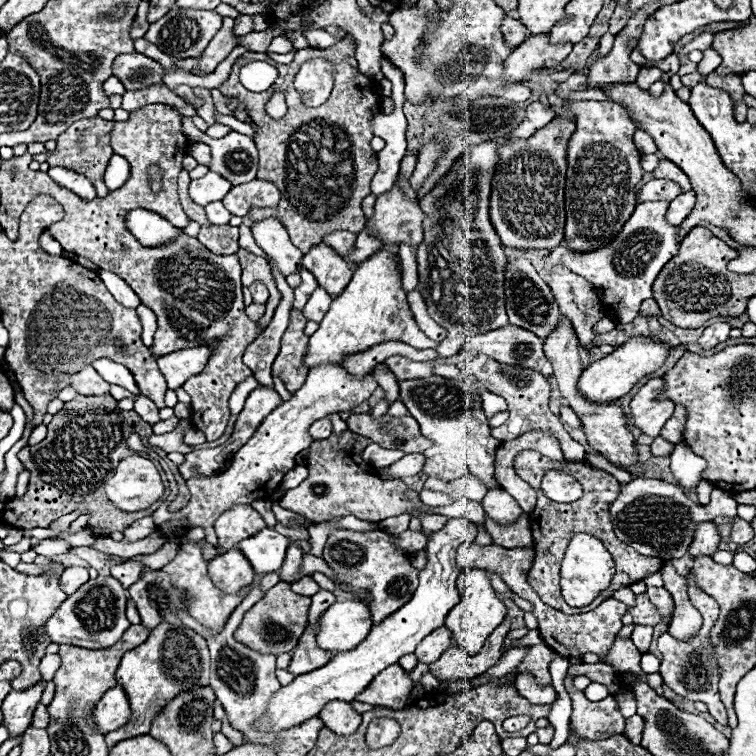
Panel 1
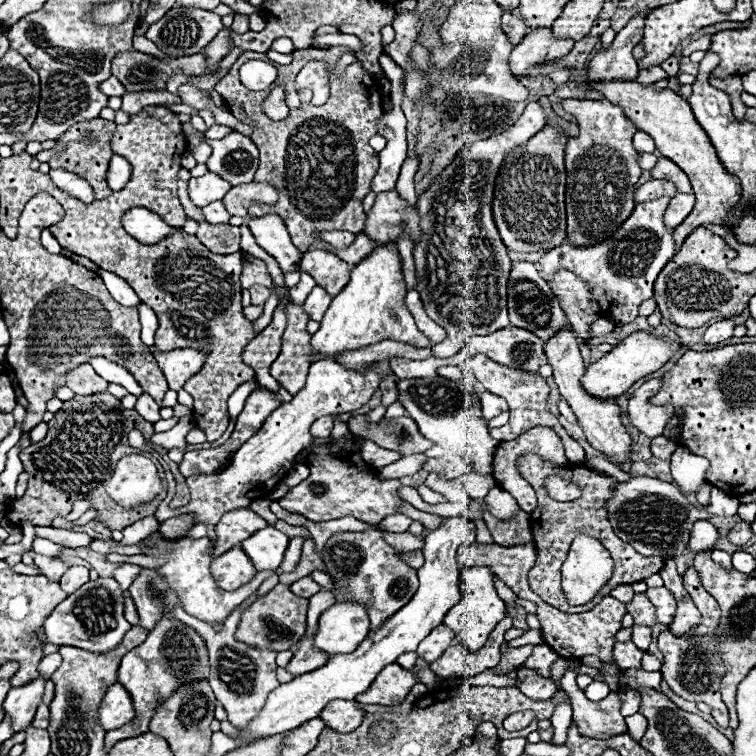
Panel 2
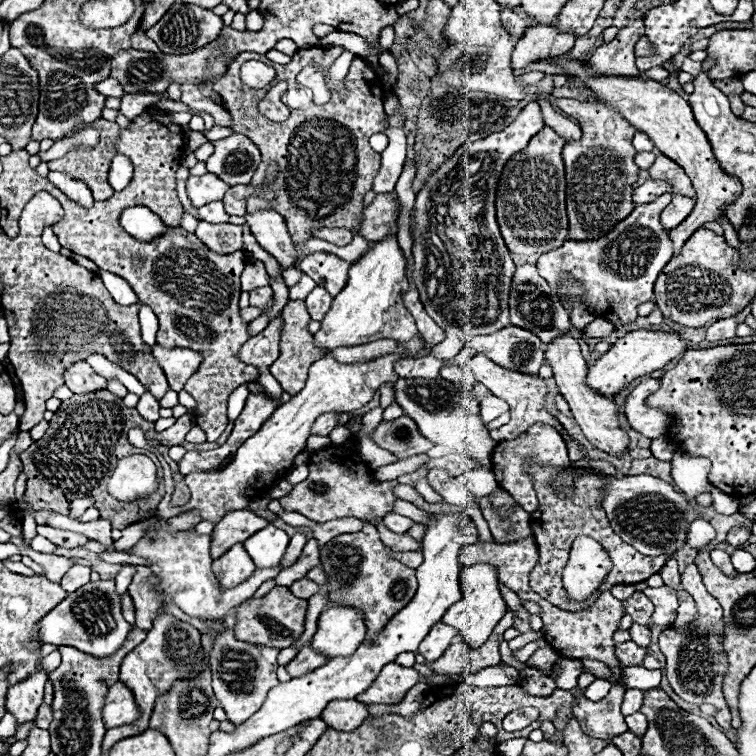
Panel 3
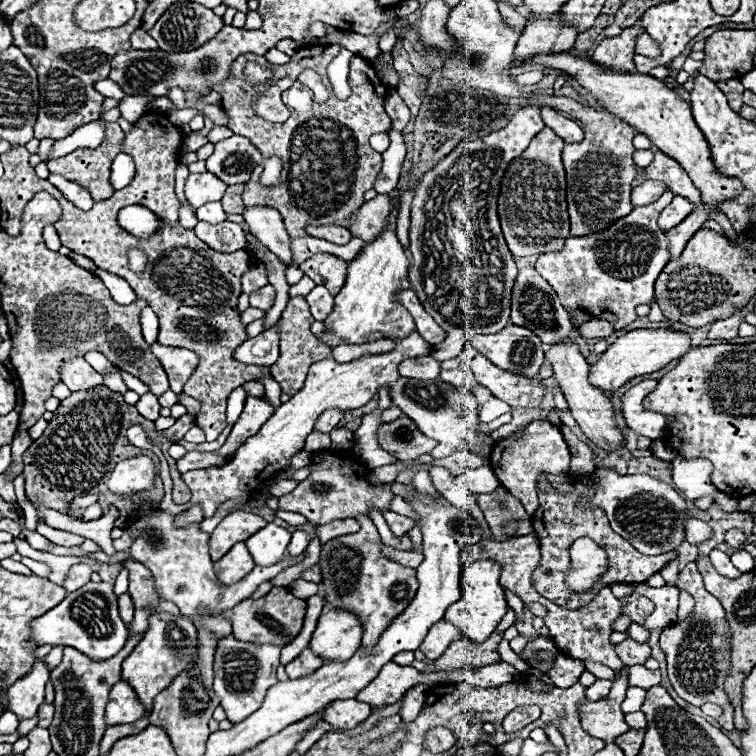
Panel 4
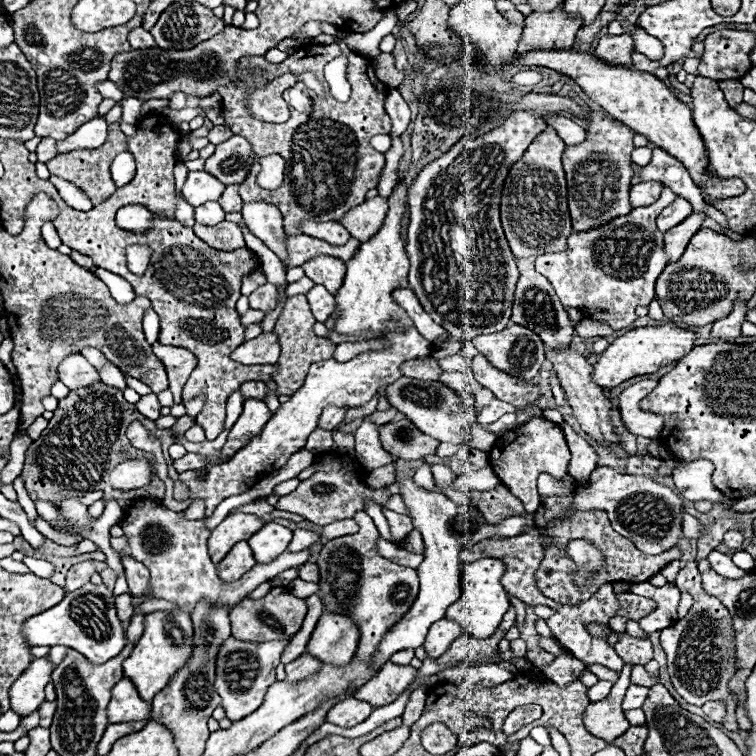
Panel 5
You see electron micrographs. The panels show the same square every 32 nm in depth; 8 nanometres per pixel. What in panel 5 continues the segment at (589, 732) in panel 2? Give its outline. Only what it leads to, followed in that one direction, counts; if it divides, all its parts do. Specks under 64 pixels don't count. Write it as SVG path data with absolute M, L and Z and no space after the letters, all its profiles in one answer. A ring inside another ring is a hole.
M560 655L553 662L541 669L545 676L560 686L566 686L579 678L586 666L577 658ZM624 664L608 698L600 702L590 702L586 706L584 726L592 736L602 738L606 742L614 742L618 736L622 736L630 728L622 712L622 700L624 700L626 688L630 686L630 668L632 664Z

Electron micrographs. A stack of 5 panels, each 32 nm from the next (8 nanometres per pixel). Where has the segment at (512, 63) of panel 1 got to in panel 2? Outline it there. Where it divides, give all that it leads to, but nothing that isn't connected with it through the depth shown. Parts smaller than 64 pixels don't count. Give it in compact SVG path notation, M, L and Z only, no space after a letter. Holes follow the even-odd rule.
M532 30L518 46L514 46L508 58L510 74L514 78L524 78L532 66L556 64L572 50L572 46L572 40L554 40L552 30Z

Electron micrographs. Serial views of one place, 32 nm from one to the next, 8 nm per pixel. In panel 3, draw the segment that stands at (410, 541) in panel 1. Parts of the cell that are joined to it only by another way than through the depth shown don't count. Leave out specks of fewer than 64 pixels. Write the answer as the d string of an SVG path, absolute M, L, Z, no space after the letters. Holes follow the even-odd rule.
M382 520L376 522L376 528L378 528L384 544L390 546L394 552L412 552L412 550L420 550L420 546L422 546L422 542L414 540L408 532L406 532L406 534L394 534L394 532L390 532L390 530L382 524Z

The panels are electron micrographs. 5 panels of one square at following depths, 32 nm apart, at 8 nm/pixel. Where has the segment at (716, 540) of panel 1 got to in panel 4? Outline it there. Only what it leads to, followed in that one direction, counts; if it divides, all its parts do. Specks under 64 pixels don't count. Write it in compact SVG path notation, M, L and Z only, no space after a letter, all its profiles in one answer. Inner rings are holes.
M690 518L690 520L686 522L686 540L688 540L690 544L698 546L698 544L702 544L704 540L708 540L708 538L712 538L712 536L714 536L714 532L712 532L712 528L710 528L704 520Z

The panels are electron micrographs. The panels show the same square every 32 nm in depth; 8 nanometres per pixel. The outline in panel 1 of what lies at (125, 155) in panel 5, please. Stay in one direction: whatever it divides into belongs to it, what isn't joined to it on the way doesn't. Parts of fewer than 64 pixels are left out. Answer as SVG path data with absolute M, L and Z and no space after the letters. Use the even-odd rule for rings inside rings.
M114 154L114 156L110 158L108 168L106 168L104 182L106 182L106 186L108 186L110 190L116 190L116 186L122 186L122 184L126 182L128 174L130 174L130 166L128 166L126 158Z

